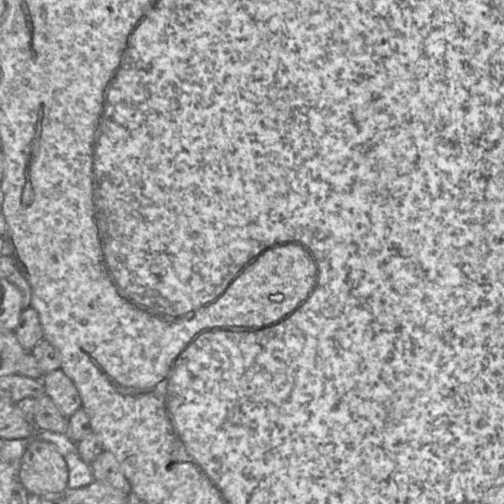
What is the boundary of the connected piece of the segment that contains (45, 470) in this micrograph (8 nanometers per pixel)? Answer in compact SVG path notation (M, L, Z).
M34 439L20 463L18 480L33 495L63 493L68 484L68 467L63 456L49 442Z

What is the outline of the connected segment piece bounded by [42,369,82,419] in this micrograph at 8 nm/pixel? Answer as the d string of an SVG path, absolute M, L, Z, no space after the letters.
M62 369L45 373L42 382L45 393L51 397L67 419L82 407L82 398L78 389Z

